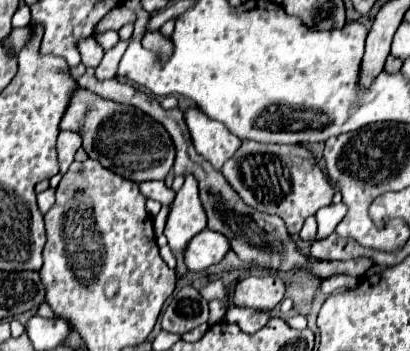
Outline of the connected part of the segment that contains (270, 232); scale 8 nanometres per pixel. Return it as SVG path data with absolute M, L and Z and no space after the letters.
M84 74L78 84L102 98L108 98L108 100L114 100L114 102L120 102L120 104L128 104L128 106L134 106L142 112L146 112L148 116L152 116L154 120L158 120L166 130L168 134L172 136L174 140L174 146L176 146L176 162L174 162L174 174L176 176L184 176L184 174L192 174L196 176L198 180L198 186L200 186L200 200L202 200L202 206L204 206L204 212L208 216L208 228L214 230L214 232L222 232L228 242L230 242L230 248L238 254L238 258L242 262L270 262L270 264L278 264L278 270L280 272L294 272L294 270L308 270L312 272L316 278L328 278L328 276L338 276L338 274L348 274L348 276L362 276L370 266L372 262L368 258L356 258L356 260L348 260L348 262L336 262L336 260L312 260L312 256L306 256L298 250L296 242L292 240L292 236L288 236L288 230L286 230L286 224L284 220L280 220L280 216L272 216L272 214L262 214L254 208L250 208L248 204L242 202L242 198L232 190L232 186L228 184L228 180L216 172L196 150L194 150L194 144L190 140L190 132L188 132L188 126L184 122L184 114L178 110L178 108L172 108L172 110L164 110L160 106L160 102L152 96L148 96L146 92L140 92L136 88L132 88L130 84L124 84L124 82L118 82L116 78L112 80L104 80L104 82L98 82L94 76L88 76Z

